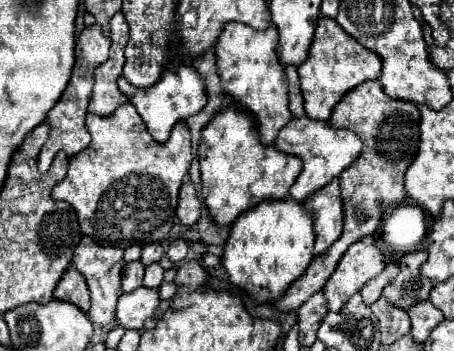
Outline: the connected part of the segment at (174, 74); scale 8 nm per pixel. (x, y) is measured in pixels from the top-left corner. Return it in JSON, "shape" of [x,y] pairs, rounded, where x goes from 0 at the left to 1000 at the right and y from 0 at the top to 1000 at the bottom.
{"shape":[[[392,188],[392,194],[361,199],[352,228],[326,251],[286,245],[273,222],[264,222],[260,251],[286,285],[286,296],[295,296],[295,308],[308,325],[322,370],[330,376],[330,387],[344,405],[366,405],[379,359],[388,348],[405,348],[410,336],[436,325],[454,302],[454,285],[458,285],[454,262],[449,262],[449,228],[423,188]]]}

